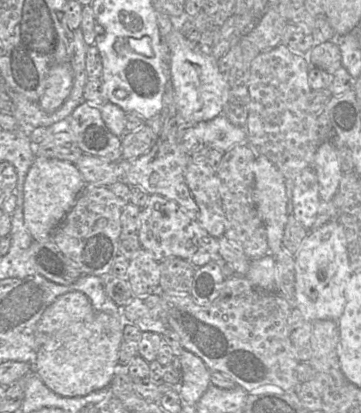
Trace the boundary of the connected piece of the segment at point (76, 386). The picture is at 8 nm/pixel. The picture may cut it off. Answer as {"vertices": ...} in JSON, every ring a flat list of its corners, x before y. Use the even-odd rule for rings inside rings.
{"vertices":[[97,312,92,321,72,323,55,333,36,353,34,372,56,394,81,397,108,387,116,372,124,319]]}

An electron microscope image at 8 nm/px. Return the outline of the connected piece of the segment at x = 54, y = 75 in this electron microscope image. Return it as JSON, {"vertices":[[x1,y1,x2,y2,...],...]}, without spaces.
{"vertices":[[71,63,51,66,47,74,44,93,39,100,40,107,48,114,56,112,70,95,73,80]]}

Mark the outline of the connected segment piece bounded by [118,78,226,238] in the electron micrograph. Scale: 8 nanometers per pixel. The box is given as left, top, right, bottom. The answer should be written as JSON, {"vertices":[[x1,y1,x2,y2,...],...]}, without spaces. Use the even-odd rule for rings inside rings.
{"vertices":[[171,78,167,82,163,94,163,104,160,112,162,129,151,150,143,156,118,162,121,180,130,187,138,187,148,195,159,195,175,201,212,236,220,238,226,231,226,217,221,198,221,181,216,172,212,171,206,162,195,162,191,153,183,150,178,143,178,133,194,126,187,123,179,114]]}

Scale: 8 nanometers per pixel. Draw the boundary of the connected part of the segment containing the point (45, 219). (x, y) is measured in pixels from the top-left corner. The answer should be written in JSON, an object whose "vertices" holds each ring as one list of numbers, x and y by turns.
{"vertices":[[35,157,24,183,24,219,34,241,51,239,53,232,72,209,85,186,82,174,72,162]]}

